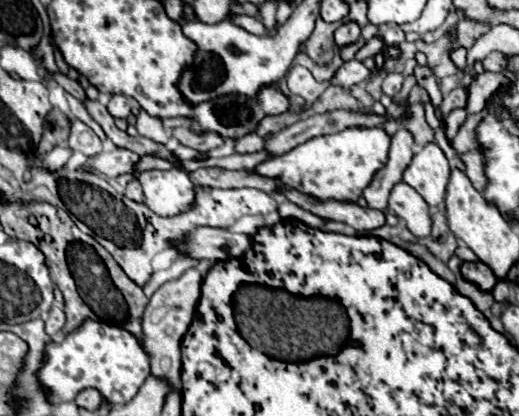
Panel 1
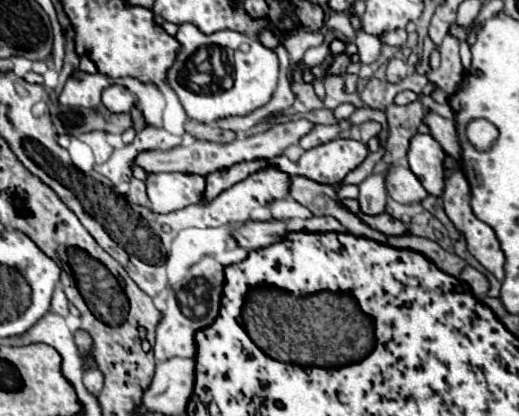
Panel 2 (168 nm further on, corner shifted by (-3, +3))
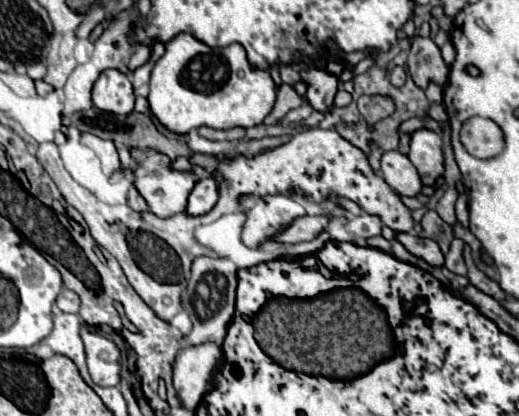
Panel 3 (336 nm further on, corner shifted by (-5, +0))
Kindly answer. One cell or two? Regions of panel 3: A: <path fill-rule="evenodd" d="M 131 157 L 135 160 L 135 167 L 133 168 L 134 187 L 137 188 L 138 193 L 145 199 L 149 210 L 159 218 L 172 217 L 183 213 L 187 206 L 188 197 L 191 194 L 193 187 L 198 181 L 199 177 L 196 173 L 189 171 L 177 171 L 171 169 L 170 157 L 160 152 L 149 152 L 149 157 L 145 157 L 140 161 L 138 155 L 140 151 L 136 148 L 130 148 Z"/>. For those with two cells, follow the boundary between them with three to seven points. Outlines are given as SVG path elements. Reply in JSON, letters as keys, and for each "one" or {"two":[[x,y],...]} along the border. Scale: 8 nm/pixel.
{"A":"one"}

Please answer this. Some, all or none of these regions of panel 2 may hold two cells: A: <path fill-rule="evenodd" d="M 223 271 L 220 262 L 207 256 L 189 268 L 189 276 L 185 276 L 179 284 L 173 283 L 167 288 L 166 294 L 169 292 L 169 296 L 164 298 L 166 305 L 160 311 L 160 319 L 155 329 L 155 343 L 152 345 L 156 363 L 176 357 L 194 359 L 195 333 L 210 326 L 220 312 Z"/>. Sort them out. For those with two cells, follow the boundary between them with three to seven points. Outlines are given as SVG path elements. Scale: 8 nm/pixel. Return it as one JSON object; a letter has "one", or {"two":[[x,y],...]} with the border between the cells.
{"A":"one"}

